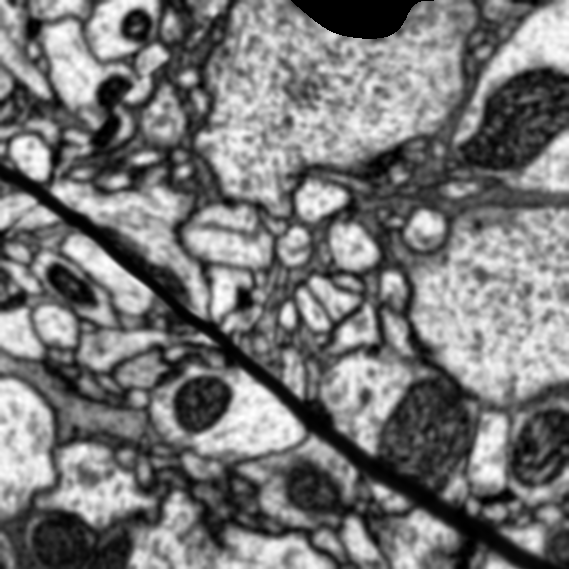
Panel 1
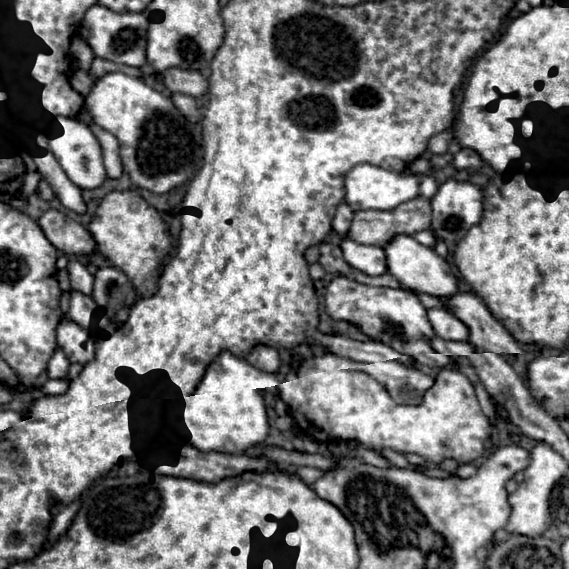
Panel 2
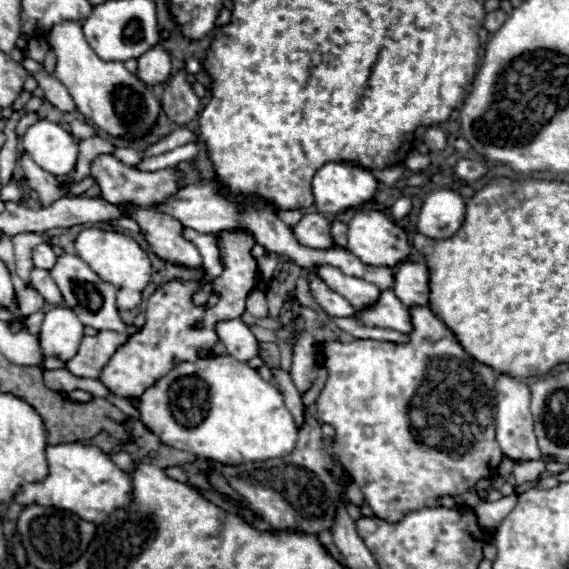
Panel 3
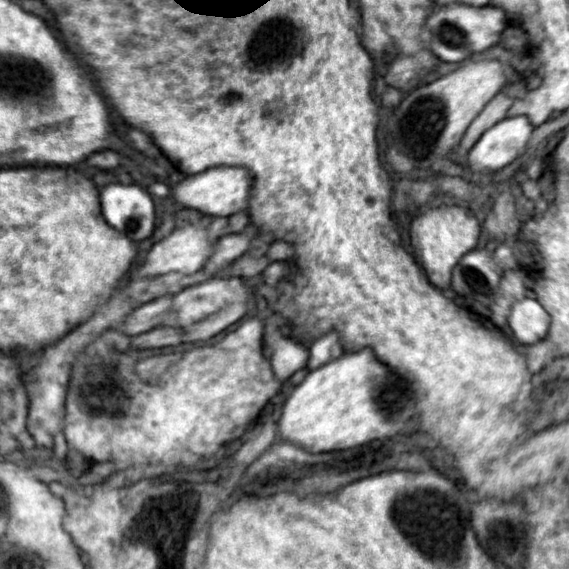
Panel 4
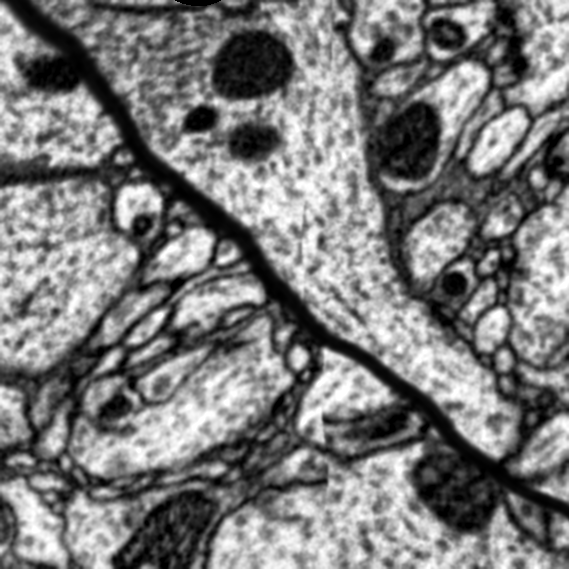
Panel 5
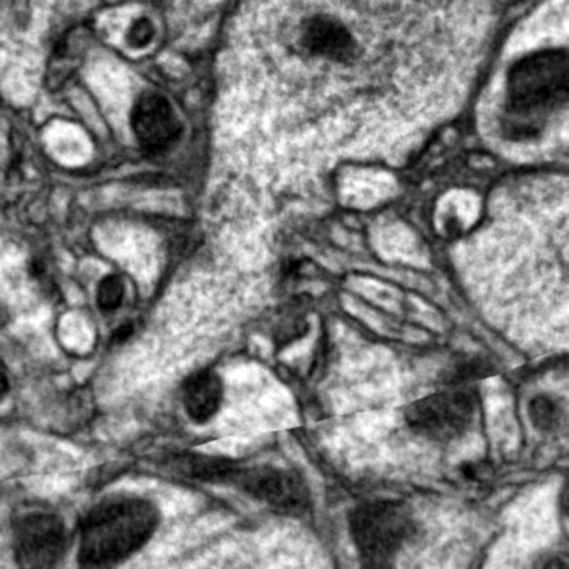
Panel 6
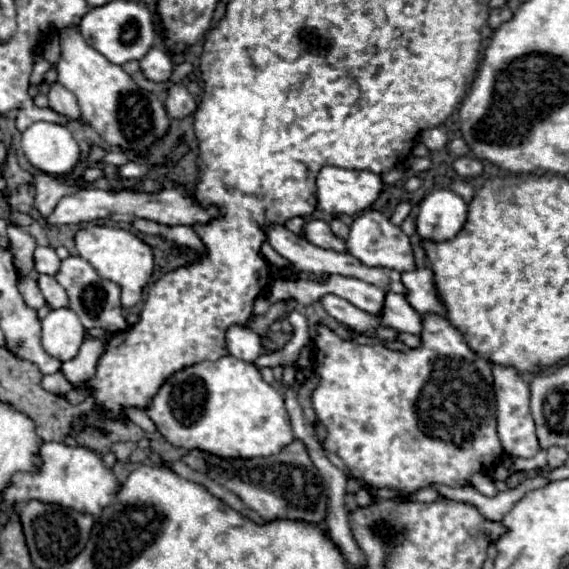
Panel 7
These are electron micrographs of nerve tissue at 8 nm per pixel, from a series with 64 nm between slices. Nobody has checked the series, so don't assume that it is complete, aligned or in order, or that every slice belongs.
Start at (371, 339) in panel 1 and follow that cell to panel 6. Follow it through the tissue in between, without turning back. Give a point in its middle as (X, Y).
(420, 311)

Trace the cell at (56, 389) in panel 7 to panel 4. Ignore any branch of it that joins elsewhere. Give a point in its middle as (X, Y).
(561, 368)

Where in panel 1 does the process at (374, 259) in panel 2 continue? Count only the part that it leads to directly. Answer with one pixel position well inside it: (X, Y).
(295, 247)

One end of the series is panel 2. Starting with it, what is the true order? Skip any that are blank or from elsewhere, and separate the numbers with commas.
2, 5, 4, 6, 7, 3, 1

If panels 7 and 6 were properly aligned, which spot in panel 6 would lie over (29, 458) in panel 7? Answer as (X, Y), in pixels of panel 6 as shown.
(43, 454)

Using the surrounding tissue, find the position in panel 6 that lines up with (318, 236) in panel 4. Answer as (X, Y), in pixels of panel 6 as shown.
(269, 240)

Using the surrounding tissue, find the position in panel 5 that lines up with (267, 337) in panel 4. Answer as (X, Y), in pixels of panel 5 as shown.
(278, 332)

